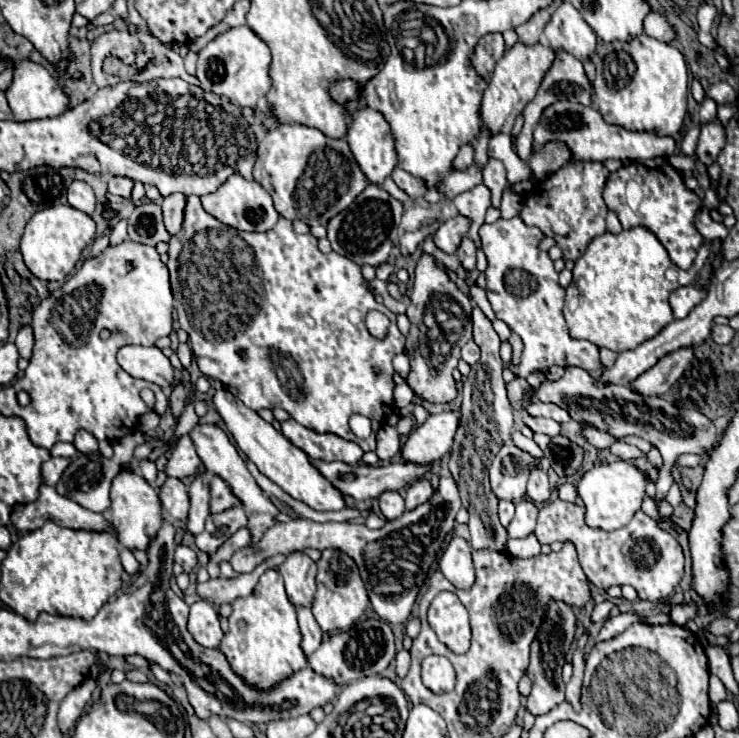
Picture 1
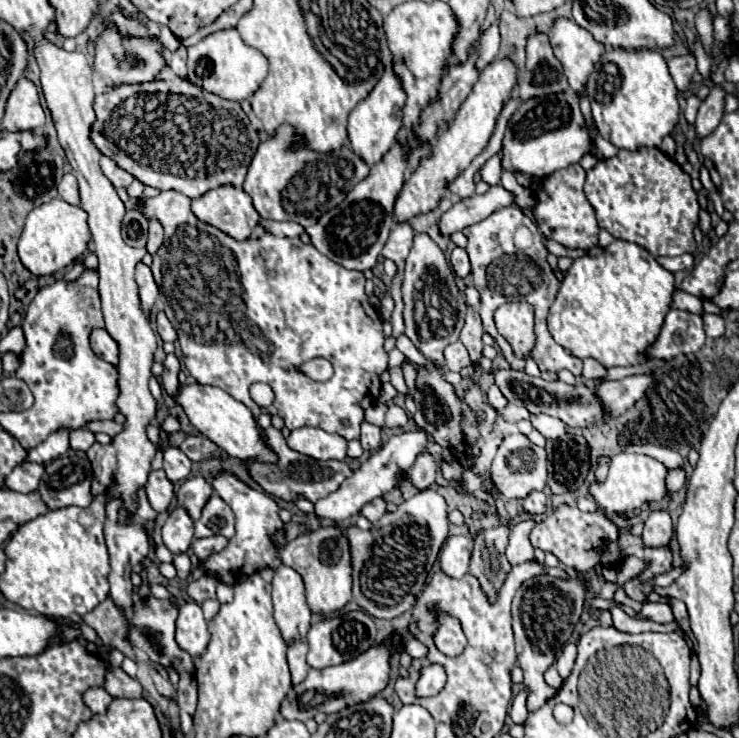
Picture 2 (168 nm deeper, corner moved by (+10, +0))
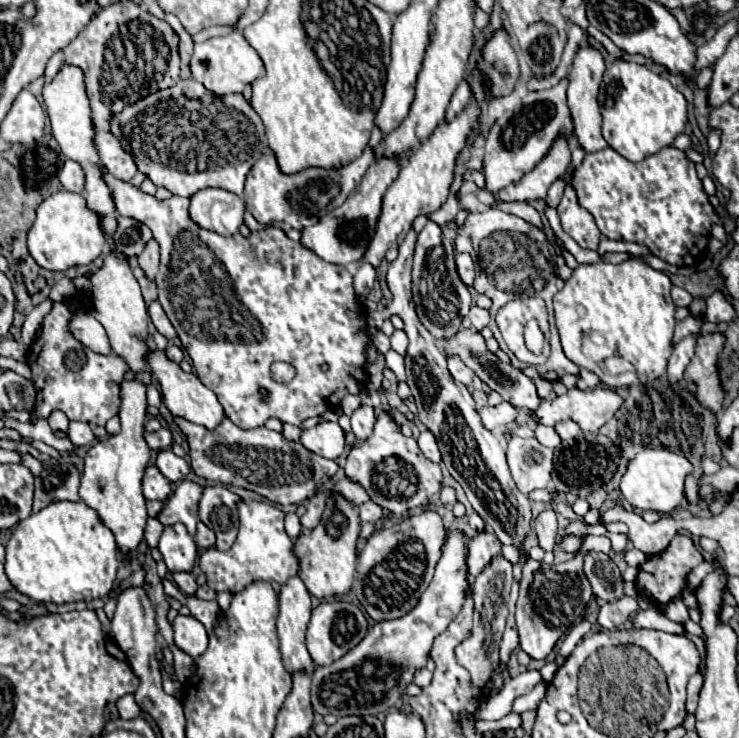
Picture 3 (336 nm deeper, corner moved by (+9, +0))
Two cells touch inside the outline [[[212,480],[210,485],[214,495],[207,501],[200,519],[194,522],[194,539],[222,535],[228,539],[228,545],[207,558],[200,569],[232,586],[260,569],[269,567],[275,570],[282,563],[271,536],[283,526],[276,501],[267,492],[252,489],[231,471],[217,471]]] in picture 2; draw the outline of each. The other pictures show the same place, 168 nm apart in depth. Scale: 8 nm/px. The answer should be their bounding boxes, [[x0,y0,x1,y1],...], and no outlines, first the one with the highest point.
[[200,471,283,586],[194,494,235,540]]

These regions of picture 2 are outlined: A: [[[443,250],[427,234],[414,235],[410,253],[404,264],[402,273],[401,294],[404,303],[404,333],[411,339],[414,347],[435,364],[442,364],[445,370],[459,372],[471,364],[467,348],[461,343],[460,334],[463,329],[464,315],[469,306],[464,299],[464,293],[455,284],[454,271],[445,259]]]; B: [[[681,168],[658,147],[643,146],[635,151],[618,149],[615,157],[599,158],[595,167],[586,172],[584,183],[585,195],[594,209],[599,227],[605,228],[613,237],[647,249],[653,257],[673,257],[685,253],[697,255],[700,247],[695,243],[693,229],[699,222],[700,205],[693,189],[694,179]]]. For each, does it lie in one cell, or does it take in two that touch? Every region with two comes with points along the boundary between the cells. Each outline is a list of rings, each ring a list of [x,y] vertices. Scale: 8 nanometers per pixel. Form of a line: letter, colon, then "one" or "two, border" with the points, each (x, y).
A: two, border (459, 340), (457, 339), (452, 342), (443, 351), (442, 363)
B: one

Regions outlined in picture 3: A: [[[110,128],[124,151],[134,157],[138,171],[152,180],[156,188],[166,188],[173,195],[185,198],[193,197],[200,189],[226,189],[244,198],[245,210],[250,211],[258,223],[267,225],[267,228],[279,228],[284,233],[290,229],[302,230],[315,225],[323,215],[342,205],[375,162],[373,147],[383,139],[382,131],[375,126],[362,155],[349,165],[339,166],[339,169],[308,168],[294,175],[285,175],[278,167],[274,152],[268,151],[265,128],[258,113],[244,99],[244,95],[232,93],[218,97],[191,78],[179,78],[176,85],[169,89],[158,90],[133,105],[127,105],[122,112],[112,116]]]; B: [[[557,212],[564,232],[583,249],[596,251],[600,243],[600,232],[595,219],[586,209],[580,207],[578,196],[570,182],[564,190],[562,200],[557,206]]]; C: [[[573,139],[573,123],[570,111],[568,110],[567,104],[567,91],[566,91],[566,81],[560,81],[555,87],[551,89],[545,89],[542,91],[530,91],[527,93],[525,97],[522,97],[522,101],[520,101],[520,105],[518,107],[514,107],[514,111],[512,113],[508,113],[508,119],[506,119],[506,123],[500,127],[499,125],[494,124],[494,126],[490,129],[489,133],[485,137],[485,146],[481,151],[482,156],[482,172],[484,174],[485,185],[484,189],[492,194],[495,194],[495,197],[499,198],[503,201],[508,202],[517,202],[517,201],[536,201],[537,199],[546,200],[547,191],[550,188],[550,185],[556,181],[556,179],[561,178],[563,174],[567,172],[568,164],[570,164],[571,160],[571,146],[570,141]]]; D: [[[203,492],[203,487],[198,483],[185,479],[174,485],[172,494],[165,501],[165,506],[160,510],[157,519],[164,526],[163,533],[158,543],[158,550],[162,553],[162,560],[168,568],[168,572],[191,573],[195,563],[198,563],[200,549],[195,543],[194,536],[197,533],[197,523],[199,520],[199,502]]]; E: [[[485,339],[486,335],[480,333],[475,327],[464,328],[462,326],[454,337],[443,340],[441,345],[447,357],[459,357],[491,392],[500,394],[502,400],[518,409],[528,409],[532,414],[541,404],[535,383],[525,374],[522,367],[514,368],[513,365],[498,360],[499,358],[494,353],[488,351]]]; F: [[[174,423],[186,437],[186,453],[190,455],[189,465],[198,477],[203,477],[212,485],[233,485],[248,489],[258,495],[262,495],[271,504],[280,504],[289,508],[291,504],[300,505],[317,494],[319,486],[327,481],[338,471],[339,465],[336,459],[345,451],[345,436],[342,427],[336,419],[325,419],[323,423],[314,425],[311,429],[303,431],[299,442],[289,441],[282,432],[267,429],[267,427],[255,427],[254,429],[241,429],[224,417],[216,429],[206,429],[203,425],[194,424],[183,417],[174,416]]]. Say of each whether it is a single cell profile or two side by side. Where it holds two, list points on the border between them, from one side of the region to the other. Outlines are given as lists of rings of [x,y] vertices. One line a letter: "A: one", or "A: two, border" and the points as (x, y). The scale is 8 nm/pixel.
A: two, border (267, 151), (251, 165), (246, 173), (243, 189), (244, 197)
B: one
C: two, border (569, 141), (564, 135), (559, 135), (545, 155), (529, 171), (495, 194)
D: two, border (164, 526), (180, 522), (193, 537)
E: one
F: two, border (299, 442), (312, 452), (335, 460)

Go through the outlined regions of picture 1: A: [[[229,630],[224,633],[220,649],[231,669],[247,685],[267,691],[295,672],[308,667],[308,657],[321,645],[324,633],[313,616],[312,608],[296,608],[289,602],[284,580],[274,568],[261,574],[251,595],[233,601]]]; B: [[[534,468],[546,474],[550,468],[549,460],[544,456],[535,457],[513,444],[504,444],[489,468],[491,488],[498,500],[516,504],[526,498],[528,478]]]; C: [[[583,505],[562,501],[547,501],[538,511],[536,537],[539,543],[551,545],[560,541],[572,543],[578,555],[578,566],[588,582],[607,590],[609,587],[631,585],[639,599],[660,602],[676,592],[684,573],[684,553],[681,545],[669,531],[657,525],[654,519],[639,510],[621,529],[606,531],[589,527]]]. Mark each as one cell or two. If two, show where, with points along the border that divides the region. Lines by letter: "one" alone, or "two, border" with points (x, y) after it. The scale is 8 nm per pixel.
A: two, border (296, 608), (300, 648), (307, 658)
B: one
C: one

